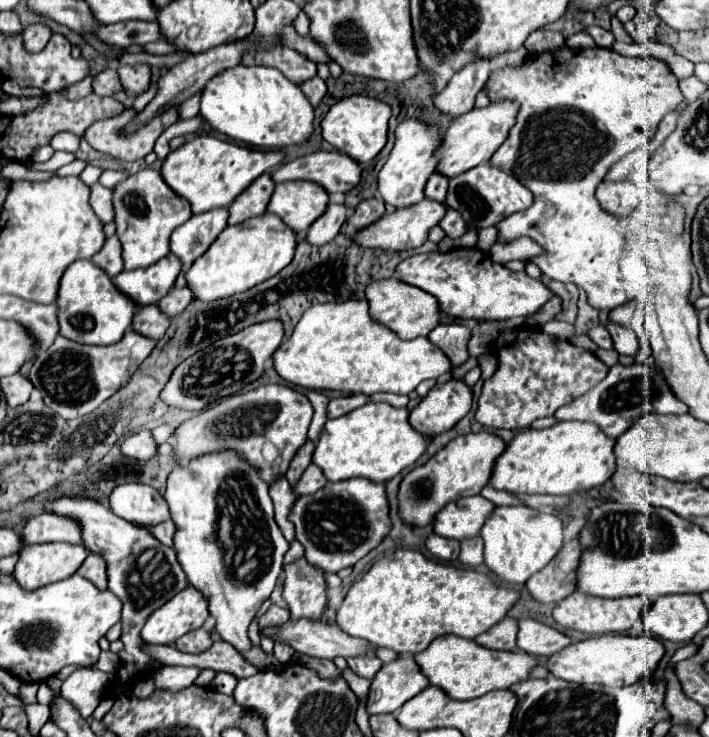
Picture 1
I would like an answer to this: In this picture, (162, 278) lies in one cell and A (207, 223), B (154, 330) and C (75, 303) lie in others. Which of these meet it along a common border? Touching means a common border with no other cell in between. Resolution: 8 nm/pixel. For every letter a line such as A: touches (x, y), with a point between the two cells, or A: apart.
A: touches (178, 258)
B: touches (146, 305)
C: touches (123, 292)

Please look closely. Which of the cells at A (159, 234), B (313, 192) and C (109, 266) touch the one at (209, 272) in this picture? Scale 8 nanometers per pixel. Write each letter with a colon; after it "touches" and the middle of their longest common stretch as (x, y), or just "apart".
A: apart
B: touches (282, 220)
C: apart

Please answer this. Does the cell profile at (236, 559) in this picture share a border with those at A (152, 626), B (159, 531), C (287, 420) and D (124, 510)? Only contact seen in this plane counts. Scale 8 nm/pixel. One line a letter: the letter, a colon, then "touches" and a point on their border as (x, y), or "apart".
A: touches (201, 595)
B: touches (175, 532)
C: touches (233, 451)
D: touches (168, 507)

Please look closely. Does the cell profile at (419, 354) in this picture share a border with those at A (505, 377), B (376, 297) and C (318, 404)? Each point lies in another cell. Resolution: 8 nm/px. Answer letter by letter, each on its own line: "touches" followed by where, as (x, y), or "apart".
A: apart
B: touches (388, 327)
C: touches (319, 391)

